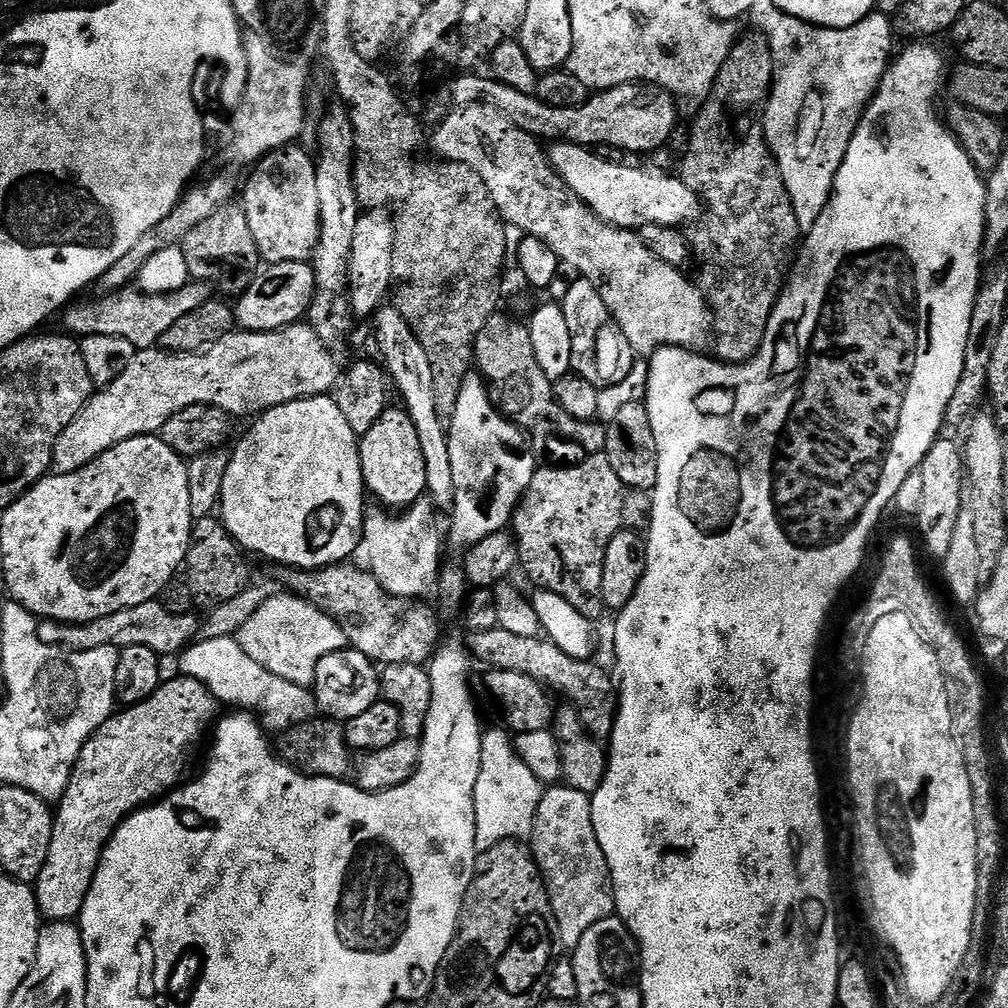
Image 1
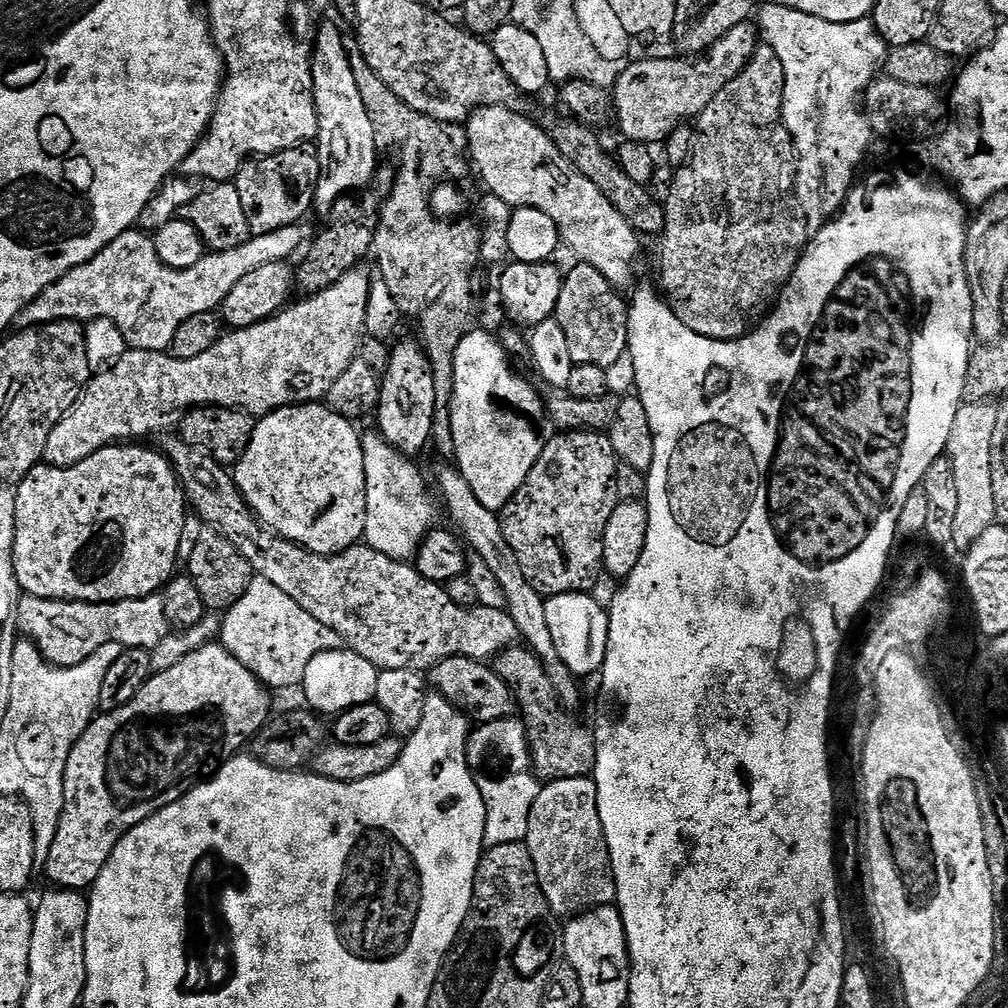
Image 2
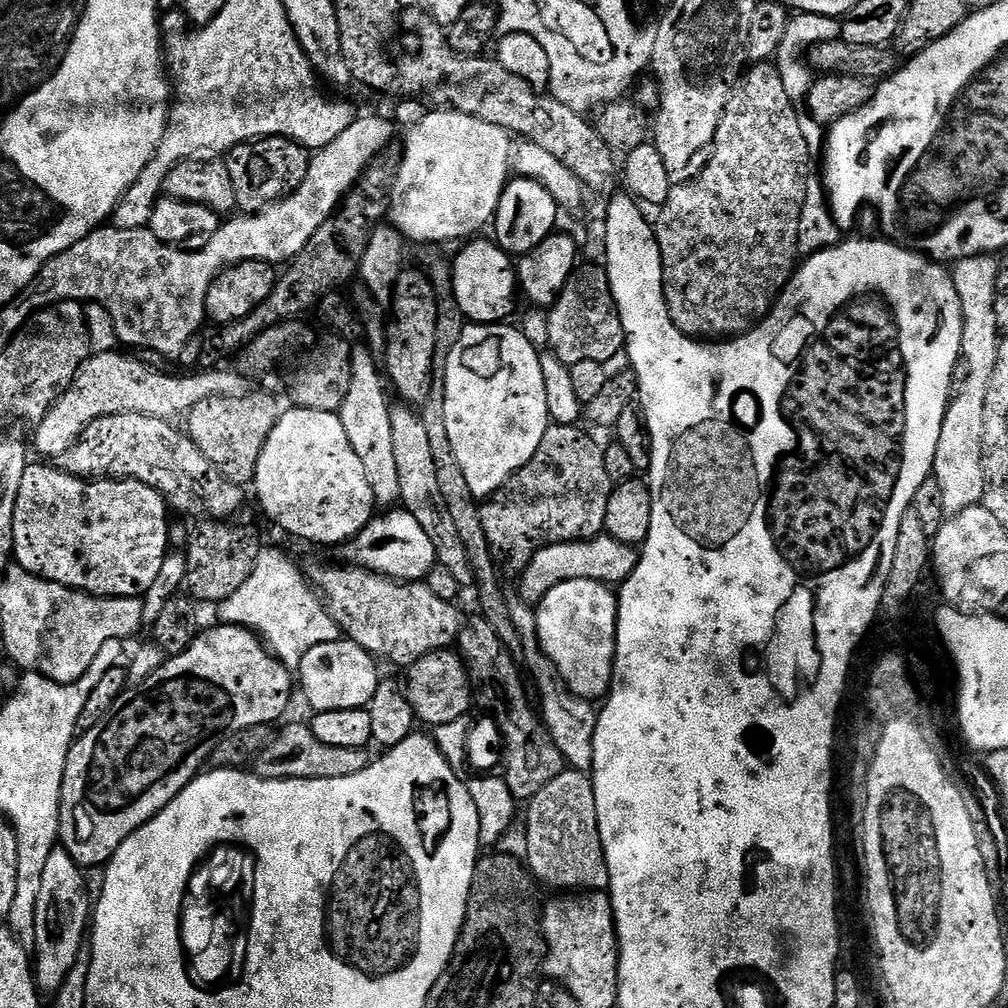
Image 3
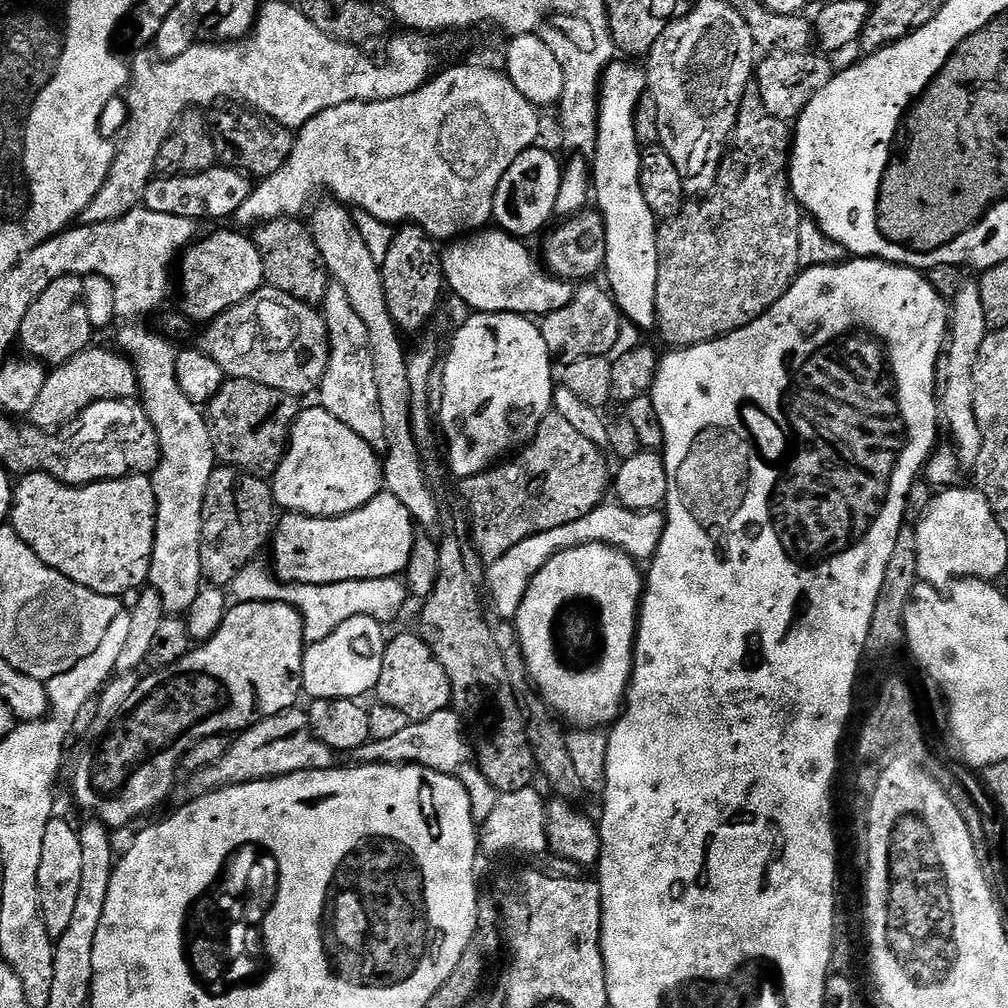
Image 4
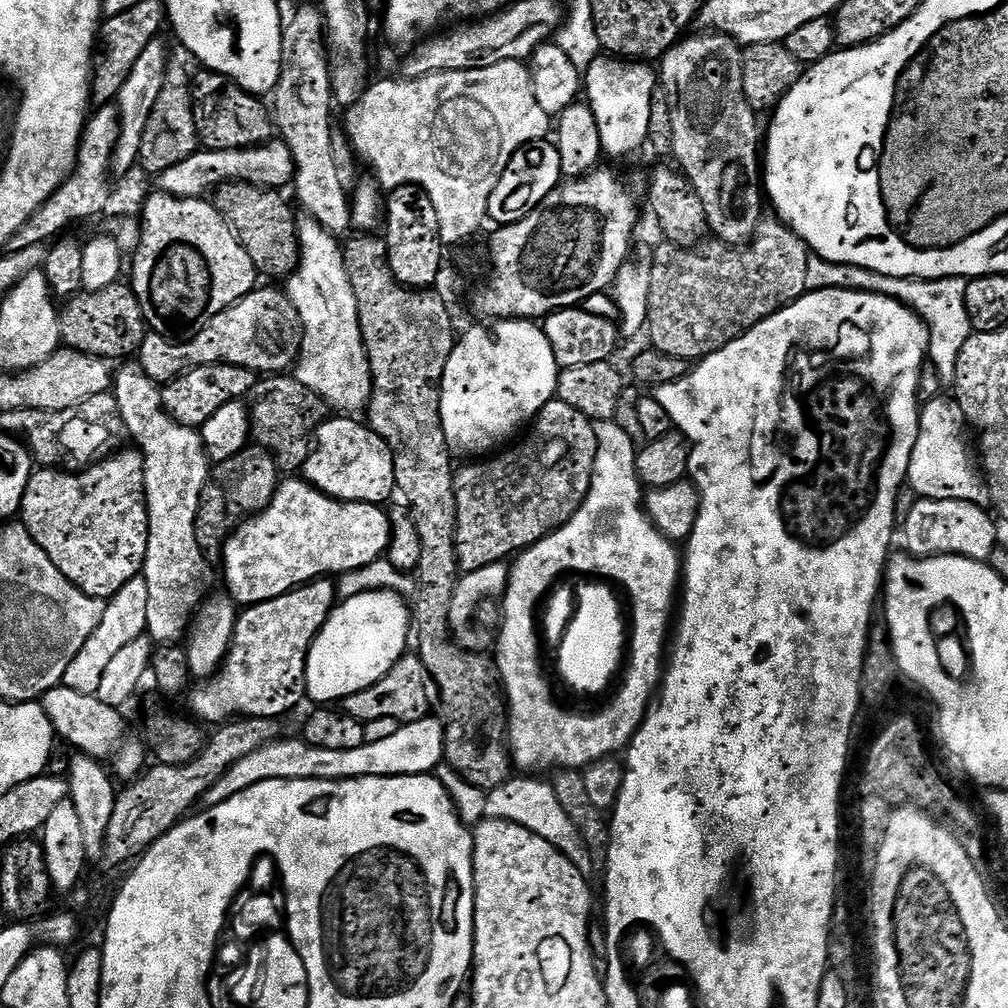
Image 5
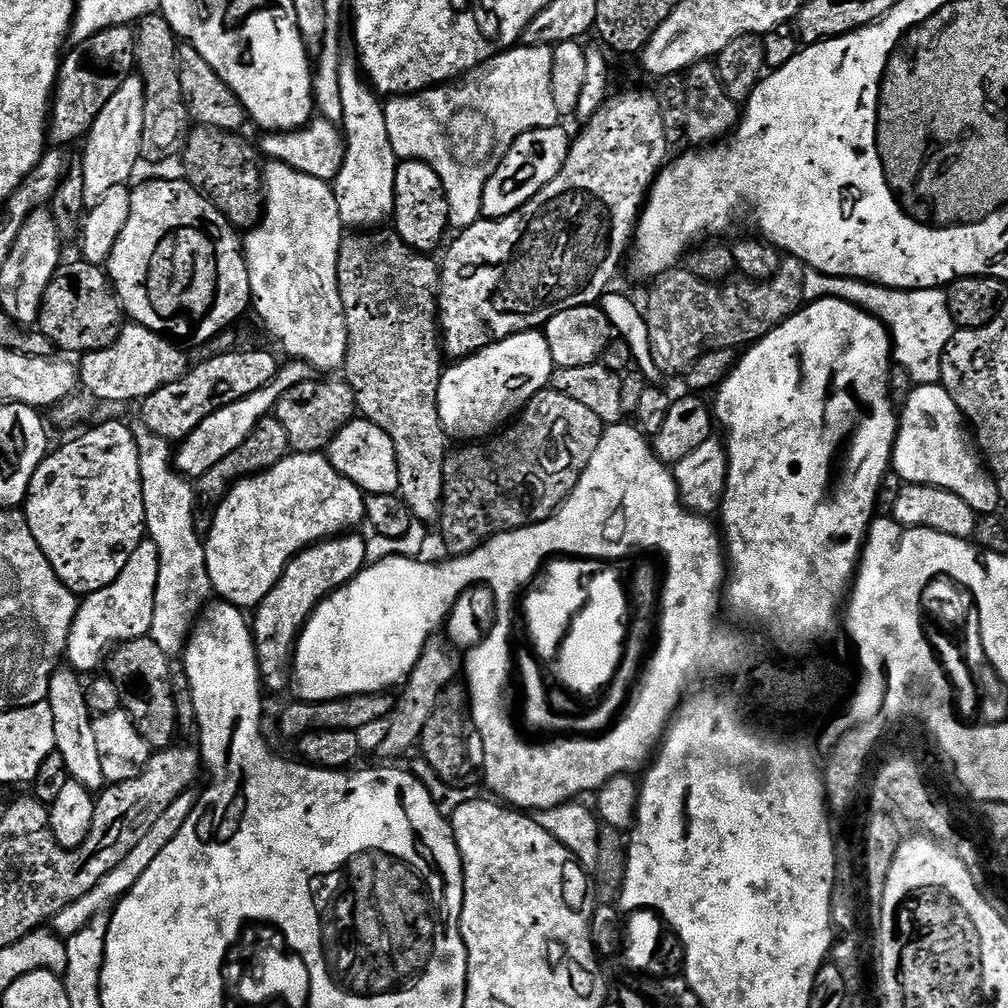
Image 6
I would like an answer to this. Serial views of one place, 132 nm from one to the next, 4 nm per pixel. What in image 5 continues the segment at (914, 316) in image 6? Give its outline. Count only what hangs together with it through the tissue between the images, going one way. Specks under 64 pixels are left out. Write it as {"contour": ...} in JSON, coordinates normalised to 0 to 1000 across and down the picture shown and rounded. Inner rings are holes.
{"contour":[[[803,253],[800,264],[800,284],[803,290],[819,288],[820,286],[838,286],[848,290],[870,290],[876,294],[883,294],[900,306],[913,313],[913,316],[921,324],[920,356],[924,364],[933,372],[933,380],[944,383],[948,380],[950,365],[950,351],[954,343],[963,335],[966,328],[960,309],[958,308],[958,284],[960,278],[954,274],[943,274],[934,278],[900,278],[887,276],[879,272],[871,272],[867,268],[859,268],[842,262],[828,262],[816,258],[814,254]]]}

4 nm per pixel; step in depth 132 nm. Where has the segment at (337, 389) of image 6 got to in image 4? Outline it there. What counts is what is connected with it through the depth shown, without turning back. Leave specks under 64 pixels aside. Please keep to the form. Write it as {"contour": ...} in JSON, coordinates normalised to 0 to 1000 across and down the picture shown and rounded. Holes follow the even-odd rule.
{"contour":[[[223,376],[214,394],[204,402],[208,438],[215,457],[227,464],[239,464],[249,472],[273,472],[286,443],[290,422],[299,408],[299,398],[293,393],[256,379]]]}

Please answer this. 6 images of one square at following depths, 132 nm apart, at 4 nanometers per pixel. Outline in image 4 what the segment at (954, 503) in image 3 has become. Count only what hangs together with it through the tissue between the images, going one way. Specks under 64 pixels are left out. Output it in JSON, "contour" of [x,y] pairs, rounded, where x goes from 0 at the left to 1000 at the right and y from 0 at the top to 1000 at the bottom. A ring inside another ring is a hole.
{"contour":[[[953,281],[942,298],[942,336],[938,341],[938,361],[940,366],[935,369],[935,417],[940,420],[944,428],[943,439],[953,461],[967,461],[974,446],[974,427],[970,423],[970,415],[966,411],[966,387],[968,374],[966,362],[972,348],[976,345],[976,336],[980,334],[982,322],[976,305],[974,286],[971,281]]]}

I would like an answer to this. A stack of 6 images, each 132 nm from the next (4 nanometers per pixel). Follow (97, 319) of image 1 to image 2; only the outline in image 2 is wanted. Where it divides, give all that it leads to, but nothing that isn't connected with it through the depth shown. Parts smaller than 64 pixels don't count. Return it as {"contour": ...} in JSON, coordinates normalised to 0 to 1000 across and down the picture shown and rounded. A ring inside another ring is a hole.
{"contour":[[[290,222],[263,234],[251,234],[240,244],[232,244],[232,248],[207,249],[188,267],[171,267],[158,258],[150,233],[128,228],[113,236],[113,240],[106,242],[93,256],[46,284],[30,304],[20,309],[15,324],[33,325],[59,317],[86,319],[105,315],[121,327],[128,346],[162,349],[170,346],[173,331],[177,331],[177,323],[181,323],[185,315],[214,310],[244,272],[256,268],[256,264],[289,259],[289,254],[303,245],[305,234],[302,224]]]}

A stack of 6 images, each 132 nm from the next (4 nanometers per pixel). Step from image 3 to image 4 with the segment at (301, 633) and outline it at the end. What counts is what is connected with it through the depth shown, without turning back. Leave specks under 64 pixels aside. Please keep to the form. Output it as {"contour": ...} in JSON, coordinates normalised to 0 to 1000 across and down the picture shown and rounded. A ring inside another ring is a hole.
{"contour":[[[251,558],[243,562],[228,580],[228,591],[239,599],[248,597],[280,597],[292,601],[302,614],[302,637],[309,641],[327,633],[339,621],[339,617],[347,617],[347,613],[369,611],[375,616],[386,617],[407,596],[405,580],[400,574],[367,573],[366,575],[348,575],[347,577],[331,577],[312,581],[311,579],[284,579],[275,575],[273,566],[265,559]]]}

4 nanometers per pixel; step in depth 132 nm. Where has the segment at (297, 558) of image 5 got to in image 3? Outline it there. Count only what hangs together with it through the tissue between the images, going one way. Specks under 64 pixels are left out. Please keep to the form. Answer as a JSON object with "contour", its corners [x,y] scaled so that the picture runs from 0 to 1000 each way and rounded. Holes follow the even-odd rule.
{"contour":[[[385,506],[382,512],[374,511],[351,535],[340,541],[339,548],[346,561],[364,563],[376,571],[385,571],[398,577],[424,576],[433,558],[431,538],[411,515],[411,510],[400,506]]]}

